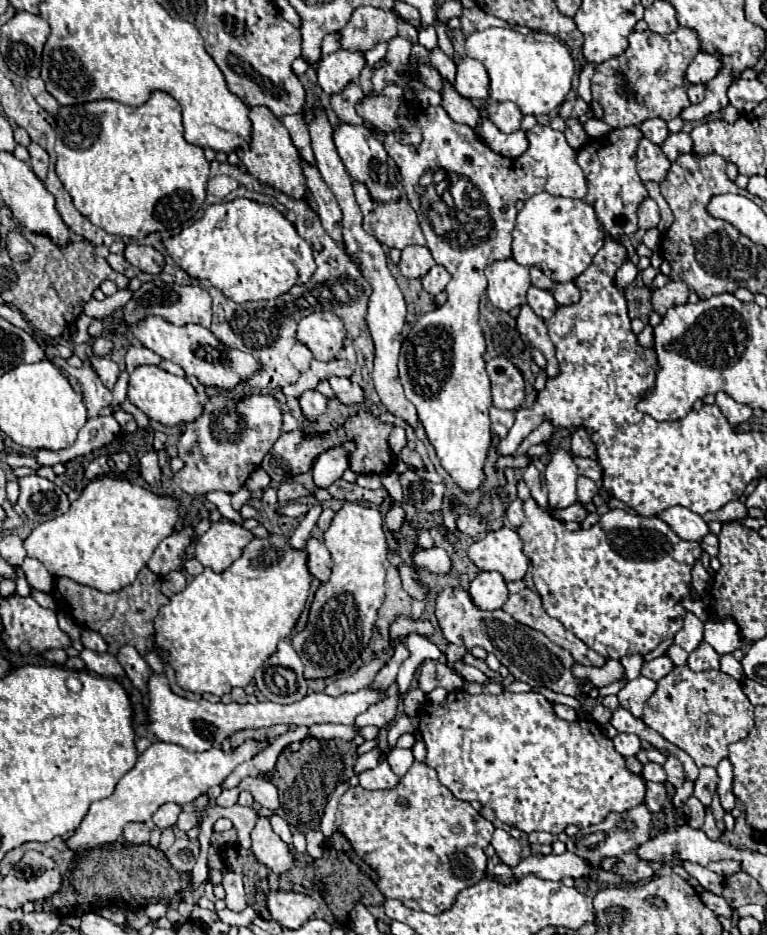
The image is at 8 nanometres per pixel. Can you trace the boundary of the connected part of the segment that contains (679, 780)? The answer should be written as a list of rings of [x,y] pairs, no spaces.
[[[662,751],[662,753],[668,757],[668,761],[666,761],[666,765],[664,765],[664,769],[666,769],[666,773],[668,773],[668,783],[672,783],[674,787],[682,787],[682,783],[686,781],[686,779],[684,779],[682,763],[680,763],[676,757],[668,755],[666,751]]]

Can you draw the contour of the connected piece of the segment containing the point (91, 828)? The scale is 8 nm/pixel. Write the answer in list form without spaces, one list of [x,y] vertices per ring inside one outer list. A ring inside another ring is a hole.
[[[246,741],[238,749],[232,749],[230,753],[224,753],[220,749],[210,749],[204,753],[192,753],[186,751],[180,745],[174,743],[152,743],[144,753],[138,755],[136,765],[132,771],[128,771],[116,785],[114,793],[108,799],[96,801],[90,805],[88,815],[82,819],[80,827],[66,839],[66,847],[70,851],[86,851],[94,849],[98,845],[114,843],[118,837],[122,837],[122,829],[130,821],[148,821],[156,809],[168,801],[186,805],[192,803],[198,795],[204,795],[210,787],[222,785],[222,781],[232,773],[232,769],[238,763],[248,761],[254,757],[260,749],[264,749],[270,741]]]

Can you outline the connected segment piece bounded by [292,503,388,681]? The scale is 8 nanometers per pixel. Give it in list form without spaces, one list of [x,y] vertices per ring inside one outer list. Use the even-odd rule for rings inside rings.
[[[344,503],[324,533],[324,545],[332,555],[332,575],[314,593],[308,625],[292,637],[292,647],[304,663],[304,677],[326,679],[346,671],[372,639],[376,613],[384,601],[384,561],[388,555],[382,515],[358,503]]]

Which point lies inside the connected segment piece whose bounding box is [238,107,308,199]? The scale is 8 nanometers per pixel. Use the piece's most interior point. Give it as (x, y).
(272, 158)

